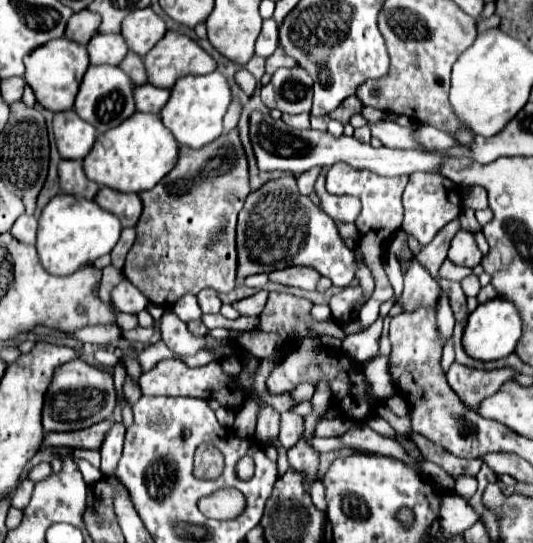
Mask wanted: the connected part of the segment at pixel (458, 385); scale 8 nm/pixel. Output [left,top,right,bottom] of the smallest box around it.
[447,363,517,409]

